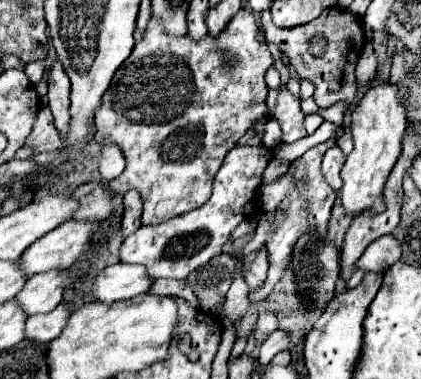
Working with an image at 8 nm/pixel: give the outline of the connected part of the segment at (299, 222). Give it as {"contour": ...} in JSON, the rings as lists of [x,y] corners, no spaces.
{"contour":[[[335,141],[321,143],[321,145],[313,147],[313,149],[309,149],[309,151],[301,157],[301,163],[299,163],[299,167],[297,167],[297,171],[295,171],[295,179],[301,179],[301,177],[309,179],[309,187],[307,187],[305,193],[297,193],[297,191],[293,189],[293,191],[283,199],[283,203],[279,205],[279,209],[289,211],[289,215],[287,215],[287,219],[283,221],[283,225],[269,237],[269,241],[267,241],[267,245],[265,245],[265,247],[267,247],[267,253],[269,253],[269,273],[267,273],[267,281],[265,281],[265,285],[263,285],[261,289],[249,291],[251,303],[263,301],[263,299],[271,293],[273,285],[279,281],[279,277],[283,275],[283,271],[289,267],[289,263],[291,263],[291,251],[293,251],[297,239],[299,239],[303,233],[313,233],[313,235],[319,235],[321,239],[325,239],[329,213],[331,213],[331,207],[333,207],[333,201],[335,201],[335,191],[327,185],[327,181],[325,181],[325,177],[323,177],[323,173],[321,173],[321,157],[323,157],[325,149],[331,147],[331,145],[335,145]]]}

